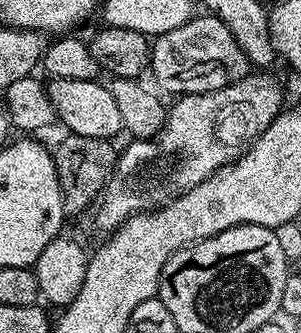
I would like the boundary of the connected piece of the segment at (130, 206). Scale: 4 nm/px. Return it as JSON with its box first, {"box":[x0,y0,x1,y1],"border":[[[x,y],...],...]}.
{"box":[93,72,284,232],"border":[[[248,72],[248,74],[239,82],[229,84],[220,90],[214,90],[208,94],[184,94],[176,97],[175,102],[166,111],[163,119],[163,126],[159,133],[153,138],[140,138],[138,140],[128,141],[128,146],[121,150],[121,153],[115,159],[115,170],[111,174],[111,178],[107,181],[106,188],[103,189],[102,194],[97,199],[97,205],[94,207],[93,215],[95,214],[95,226],[99,230],[107,230],[106,232],[114,232],[119,229],[123,223],[128,222],[135,214],[144,214],[146,210],[157,210],[159,207],[169,204],[177,196],[181,196],[185,192],[189,192],[189,188],[193,188],[197,184],[201,184],[201,180],[205,180],[209,176],[213,176],[213,172],[217,172],[217,168],[221,168],[225,164],[229,164],[233,160],[237,160],[243,155],[250,146],[258,140],[261,132],[265,132],[265,128],[269,128],[271,121],[284,109],[283,90],[279,87],[279,82],[275,78],[270,78],[270,73],[267,72]]]}

